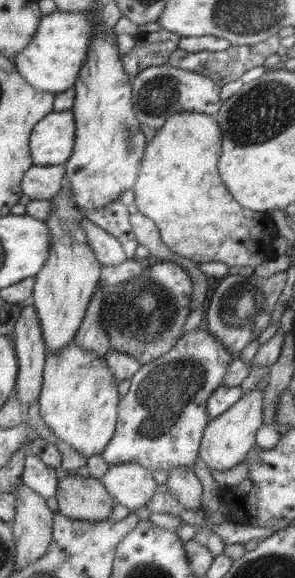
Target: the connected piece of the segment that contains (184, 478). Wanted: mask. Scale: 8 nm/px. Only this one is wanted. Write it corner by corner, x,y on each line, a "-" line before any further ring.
189,467
172,468
168,474
168,492
171,493
185,508
201,509
203,489
194,469

